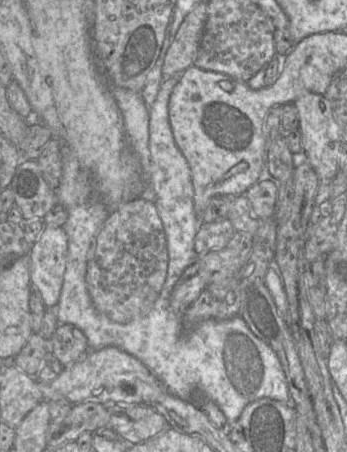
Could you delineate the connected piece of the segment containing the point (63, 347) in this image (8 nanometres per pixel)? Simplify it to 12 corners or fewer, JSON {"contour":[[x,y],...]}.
{"contour":[[58,324],[49,350],[63,367],[88,351],[83,332]]}

